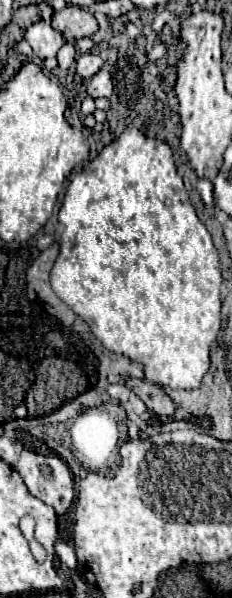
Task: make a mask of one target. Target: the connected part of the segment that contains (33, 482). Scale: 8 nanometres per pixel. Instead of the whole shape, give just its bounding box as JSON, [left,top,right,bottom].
[16,449,75,515]

